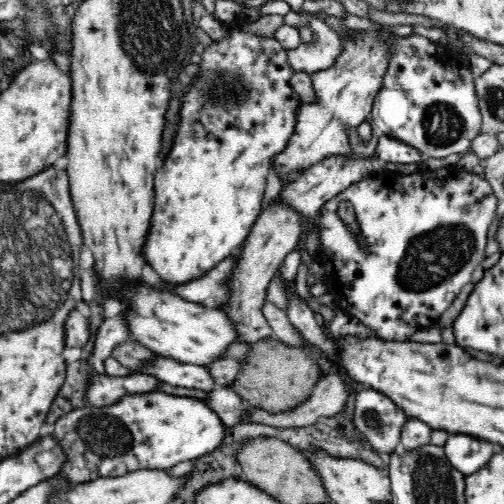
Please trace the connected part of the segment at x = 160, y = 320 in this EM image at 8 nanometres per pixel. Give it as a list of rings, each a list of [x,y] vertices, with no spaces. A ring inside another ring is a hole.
[[[142,279],[136,283],[119,283],[116,286],[112,286],[105,294],[106,299],[118,298],[120,301],[128,301],[126,311],[128,311],[128,327],[130,327],[132,340],[152,350],[157,355],[173,358],[184,364],[206,367],[206,364],[210,364],[216,358],[224,356],[228,348],[237,342],[238,333],[236,333],[236,327],[232,325],[228,315],[222,309],[218,309],[218,306],[188,302],[167,290],[155,288],[155,286],[145,283]]]

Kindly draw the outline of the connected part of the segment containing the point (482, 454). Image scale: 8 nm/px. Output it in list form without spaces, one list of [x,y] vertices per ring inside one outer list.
[[[466,434],[448,435],[443,445],[448,462],[461,474],[471,476],[483,469],[498,448],[491,442],[480,442]]]

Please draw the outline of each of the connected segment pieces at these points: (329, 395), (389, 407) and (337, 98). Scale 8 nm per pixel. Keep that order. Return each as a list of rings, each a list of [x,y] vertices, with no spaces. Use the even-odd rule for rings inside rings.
[[[333,370],[316,382],[312,394],[300,406],[286,412],[268,412],[251,407],[244,416],[244,422],[262,423],[276,428],[300,428],[313,425],[318,423],[320,418],[330,418],[342,412],[348,400],[348,390],[340,375]]]
[[[361,387],[357,391],[353,414],[354,426],[361,436],[367,440],[367,446],[379,455],[390,455],[394,452],[394,448],[401,441],[400,430],[404,428],[408,418],[409,416],[404,413],[404,410],[384,393],[367,387]]]
[[[388,29],[353,33],[341,40],[341,53],[330,68],[310,75],[319,101],[298,102],[294,132],[284,150],[272,158],[272,167],[276,168],[277,175],[284,184],[294,180],[294,176],[302,170],[332,155],[356,155],[351,151],[346,129],[357,128],[370,119],[375,96],[388,70],[388,62],[394,54],[388,41],[390,36],[395,34]]]

